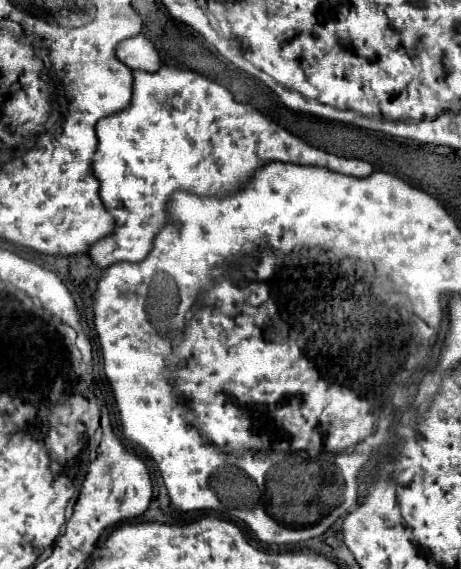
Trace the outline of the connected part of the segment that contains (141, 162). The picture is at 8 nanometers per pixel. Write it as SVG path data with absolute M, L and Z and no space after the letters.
M162 66L156 72L132 70L132 76L132 100L128 108L100 120L98 148L92 160L92 174L100 182L100 200L114 216L114 232L88 248L90 260L100 270L106 270L116 262L142 262L150 254L156 234L168 224L166 206L172 194L178 190L196 196L226 196L242 190L250 182L254 172L268 162L310 164L354 178L366 178L372 174L372 166L368 162L334 156L310 146L252 106L238 104L222 84L202 74L184 70L180 66Z

